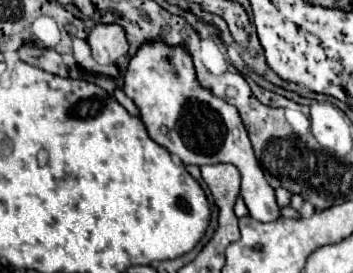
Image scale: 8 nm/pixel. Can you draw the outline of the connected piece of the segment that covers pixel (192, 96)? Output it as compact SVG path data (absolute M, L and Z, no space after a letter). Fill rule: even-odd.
M160 40L144 42L134 58L130 58L128 70L124 74L124 94L138 106L140 118L150 138L168 148L170 154L176 156L184 166L204 166L218 162L234 164L242 174L242 198L250 216L260 222L272 222L280 216L274 188L266 182L264 172L258 166L238 108L222 102L222 98L214 98L214 94L210 94L210 90L198 82L192 54L186 46L170 46Z

